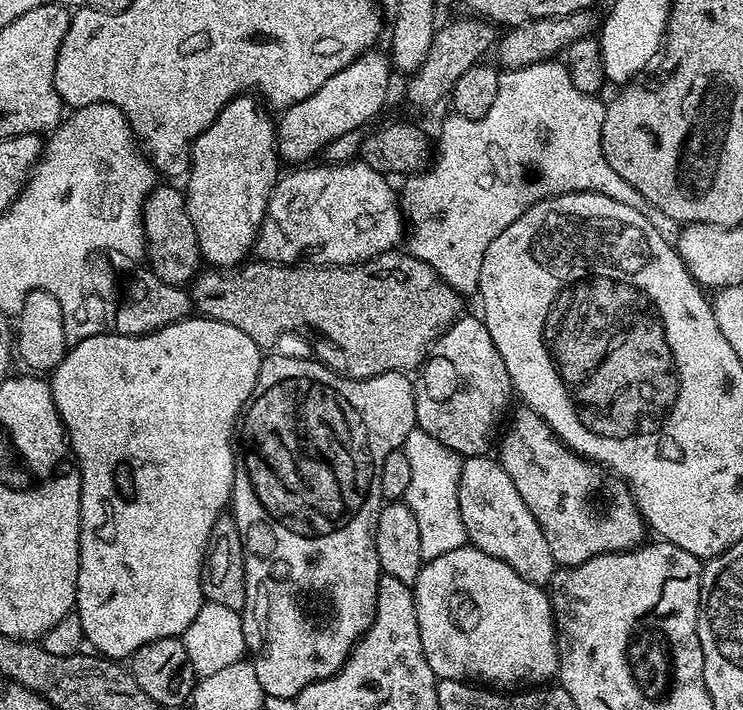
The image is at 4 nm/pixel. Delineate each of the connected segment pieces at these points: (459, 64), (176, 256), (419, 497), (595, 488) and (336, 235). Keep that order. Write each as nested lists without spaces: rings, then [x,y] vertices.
[[[467,18],[468,20],[452,20],[449,24],[441,23],[437,27],[434,38],[430,42],[430,50],[426,50],[426,62],[422,62],[422,66],[415,74],[409,75],[408,80],[408,100],[416,108],[432,108],[440,99],[451,97],[454,82],[458,82],[458,78],[462,78],[462,74],[466,74],[466,70],[470,70],[475,64],[481,63],[485,59],[484,56],[488,51],[493,51],[494,45],[498,40],[498,32],[489,21],[479,18]]]
[[[164,182],[152,189],[144,200],[144,243],[150,271],[167,284],[191,285],[202,268],[200,243],[188,213],[185,193]]]
[[[419,426],[402,441],[402,451],[410,462],[410,490],[404,500],[418,520],[418,535],[422,538],[422,554],[425,561],[450,554],[450,550],[465,547],[468,535],[460,517],[458,506],[458,482],[462,458],[454,450],[442,446],[438,438],[430,438]]]
[[[520,406],[512,425],[506,428],[498,440],[500,465],[506,470],[506,474],[510,474],[510,482],[514,482],[518,494],[522,494],[522,502],[530,506],[530,514],[534,514],[538,526],[542,526],[550,554],[554,554],[557,565],[581,564],[603,552],[626,552],[645,543],[646,525],[635,500],[600,500],[599,492],[604,488],[605,476],[600,465],[585,460],[564,445],[533,408]]]
[[[347,162],[345,164],[328,164],[323,166],[324,168],[308,168],[312,166],[300,166],[289,176],[281,175],[274,187],[272,187],[272,193],[270,194],[270,202],[268,203],[268,209],[264,215],[264,221],[260,227],[260,233],[256,235],[256,242],[254,245],[254,252],[261,261],[271,262],[273,264],[300,264],[301,262],[307,262],[312,266],[339,266],[342,264],[361,264],[363,260],[373,260],[376,256],[379,256],[382,252],[387,252],[393,246],[401,243],[402,237],[406,232],[406,220],[402,215],[401,205],[398,203],[398,192],[388,185],[388,180],[383,176],[385,173],[381,171],[379,167],[373,166],[371,163],[360,164],[361,162]]]

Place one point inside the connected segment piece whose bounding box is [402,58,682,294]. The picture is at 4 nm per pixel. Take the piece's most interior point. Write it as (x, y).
(541, 138)

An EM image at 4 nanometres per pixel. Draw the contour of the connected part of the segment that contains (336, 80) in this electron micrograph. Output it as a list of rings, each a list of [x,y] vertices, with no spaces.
[[[369,50],[357,58],[353,64],[338,70],[310,98],[279,113],[276,124],[276,151],[281,161],[289,160],[292,166],[300,166],[311,156],[319,157],[324,147],[334,138],[346,134],[346,130],[364,128],[380,112],[384,99],[388,96],[388,79],[394,76],[390,60],[380,50]]]

